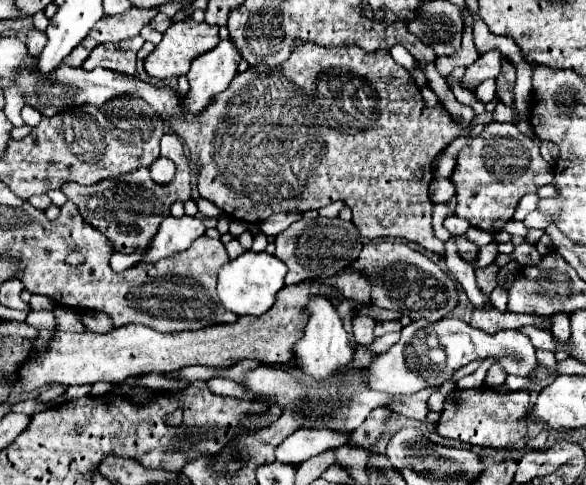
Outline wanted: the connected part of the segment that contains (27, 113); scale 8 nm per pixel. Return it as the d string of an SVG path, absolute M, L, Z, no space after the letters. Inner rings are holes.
M24 105L24 109L22 109L22 119L24 119L26 125L36 127L36 125L42 121L42 113L40 113L38 109L34 109L32 105Z

